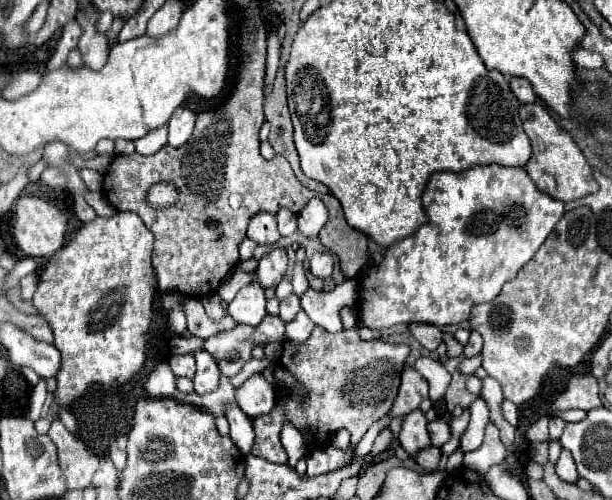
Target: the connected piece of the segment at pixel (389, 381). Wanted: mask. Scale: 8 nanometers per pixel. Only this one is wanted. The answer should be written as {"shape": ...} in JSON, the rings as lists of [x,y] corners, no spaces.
{"shape":[[[318,326],[314,328],[312,336],[302,344],[284,342],[280,364],[308,388],[310,398],[306,406],[300,406],[296,394],[288,392],[284,402],[284,414],[282,406],[274,406],[270,414],[254,418],[252,424],[256,430],[256,442],[252,452],[270,462],[286,464],[288,456],[280,444],[280,428],[284,420],[290,420],[298,430],[308,426],[318,444],[328,442],[328,438],[338,428],[348,428],[354,444],[358,444],[366,430],[372,426],[372,422],[390,412],[400,386],[402,366],[406,366],[408,354],[408,344],[388,344],[380,338],[360,340],[356,330],[342,330],[338,334],[330,334]]]}

